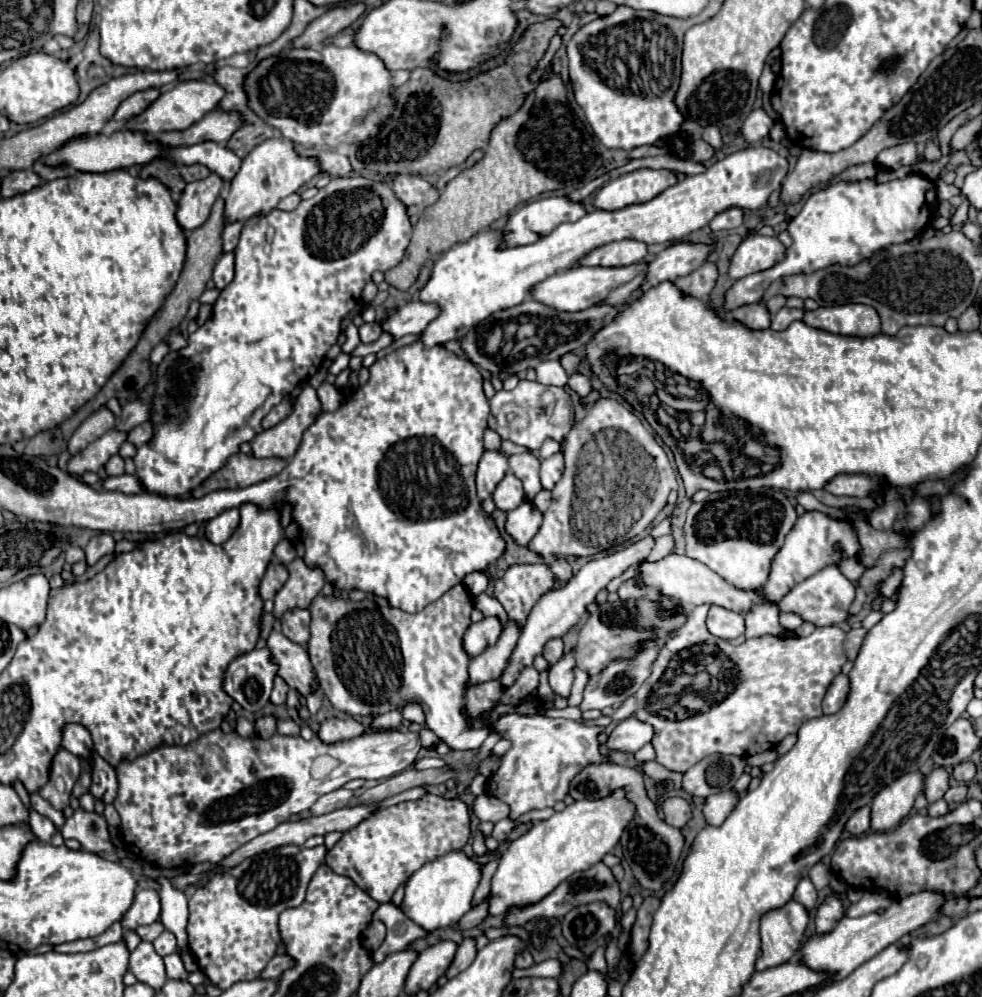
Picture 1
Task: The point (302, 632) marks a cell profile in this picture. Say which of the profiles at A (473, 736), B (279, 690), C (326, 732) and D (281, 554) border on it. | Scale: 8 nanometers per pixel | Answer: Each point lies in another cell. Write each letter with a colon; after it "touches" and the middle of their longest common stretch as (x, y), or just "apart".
A: touches (309, 624)
B: apart
C: apart
D: apart

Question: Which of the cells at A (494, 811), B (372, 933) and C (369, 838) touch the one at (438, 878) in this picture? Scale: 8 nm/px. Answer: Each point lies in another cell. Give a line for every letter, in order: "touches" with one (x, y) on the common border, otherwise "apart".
A: apart
B: apart
C: touches (429, 861)

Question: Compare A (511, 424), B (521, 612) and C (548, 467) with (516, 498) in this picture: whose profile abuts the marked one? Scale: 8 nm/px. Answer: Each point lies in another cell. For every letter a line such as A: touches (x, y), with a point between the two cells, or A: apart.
A: apart
B: apart
C: apart

